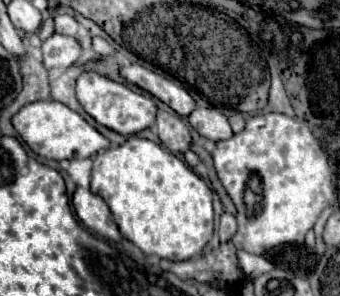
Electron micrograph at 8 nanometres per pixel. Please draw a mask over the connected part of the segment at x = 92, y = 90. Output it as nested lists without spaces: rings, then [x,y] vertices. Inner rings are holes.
[[[86,70],[80,74],[76,80],[76,96],[84,110],[102,126],[120,132],[120,134],[136,134],[148,126],[152,126],[156,118],[156,104],[150,94],[144,92],[134,92],[132,88],[118,84],[110,80],[108,76],[102,76],[94,70]]]

